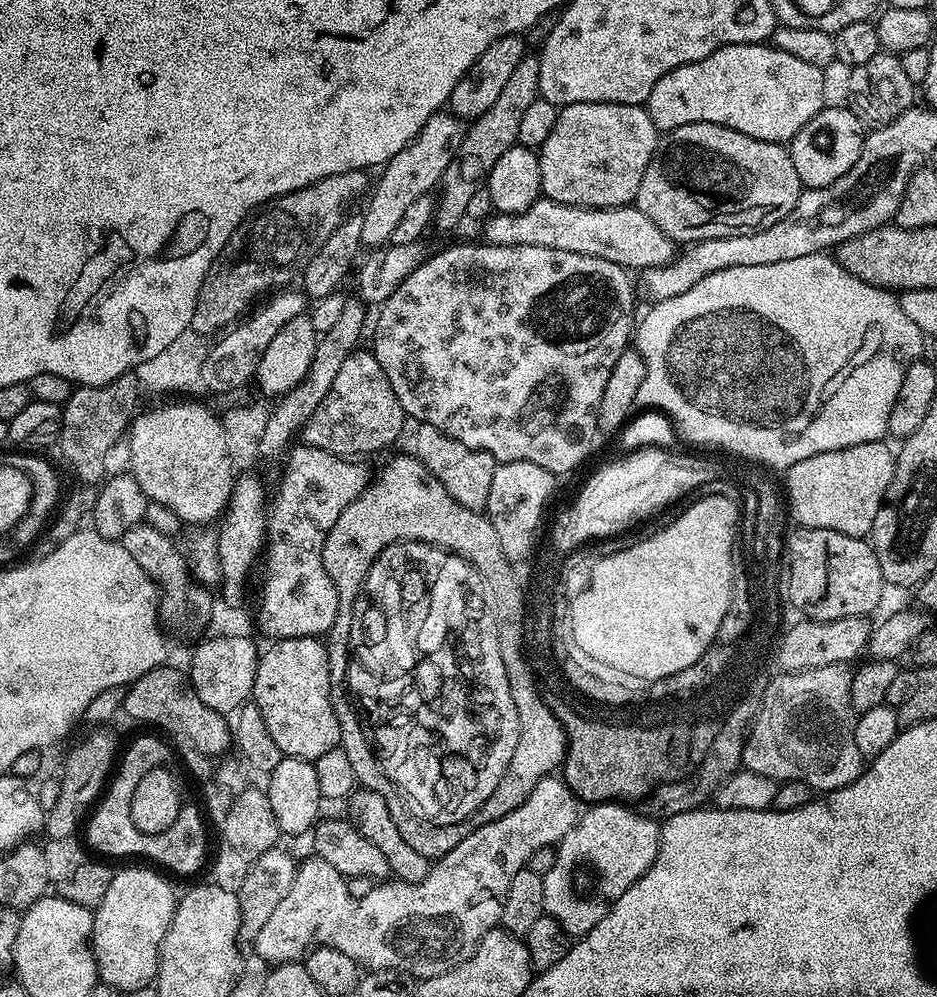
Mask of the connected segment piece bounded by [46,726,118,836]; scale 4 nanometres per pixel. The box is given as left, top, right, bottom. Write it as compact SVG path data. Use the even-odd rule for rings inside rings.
M104 726L97 727L85 738L81 744L76 745L64 760L64 776L59 777L61 794L58 795L57 805L46 812L52 819L52 836L68 836L68 832L81 831L86 817L89 815L92 803L105 791L110 779L110 773L118 760L118 747L116 736Z

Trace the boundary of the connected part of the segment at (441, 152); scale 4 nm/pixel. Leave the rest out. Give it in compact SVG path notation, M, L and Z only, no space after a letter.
M441 110L434 113L422 126L422 130L415 136L412 143L406 145L394 158L390 158L383 165L380 181L375 181L370 202L366 212L362 214L361 245L368 250L383 247L390 239L398 223L402 220L406 209L412 206L418 198L429 195L439 185L444 176L446 166L456 157L458 146L462 142L466 128L451 111Z

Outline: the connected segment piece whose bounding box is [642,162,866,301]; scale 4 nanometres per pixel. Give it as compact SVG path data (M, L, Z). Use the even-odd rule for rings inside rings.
M854 162L854 166L850 166L845 176L838 178L827 188L804 188L794 210L790 210L790 214L786 214L778 222L765 228L740 230L735 234L709 235L703 240L687 245L681 256L679 253L667 264L661 264L659 268L643 269L644 288L652 295L653 301L665 300L674 298L678 294L686 294L690 286L702 282L702 278L718 270L730 270L734 266L770 266L774 262L786 262L790 258L823 253L825 251L824 240L820 240L820 244L808 244L808 240L804 240L804 232L808 232L808 216L816 216L816 212L820 212L824 204L839 202L847 192L852 192L859 185L863 185L865 180L866 178L860 174L859 162Z

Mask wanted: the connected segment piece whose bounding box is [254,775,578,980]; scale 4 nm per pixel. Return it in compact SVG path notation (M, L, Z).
M555 775L542 778L542 782L534 786L530 798L526 798L518 810L510 810L506 818L488 820L481 828L473 827L468 836L462 838L454 850L450 850L450 854L435 861L428 876L411 889L412 896L408 896L410 885L399 879L374 886L370 894L365 896L353 896L348 890L347 879L338 870L334 870L330 862L321 856L309 855L309 860L299 861L290 890L282 902L274 906L274 914L266 918L262 930L258 930L254 941L256 952L265 960L265 965L291 964L299 961L317 944L321 948L333 948L342 950L342 954L350 954L357 965L368 970L401 968L420 980L442 974L470 958L481 938L500 924L500 901L510 886L510 878L514 878L514 874L518 874L518 870L527 865L534 850L559 844L563 836L576 825L576 807L578 801L563 779Z

